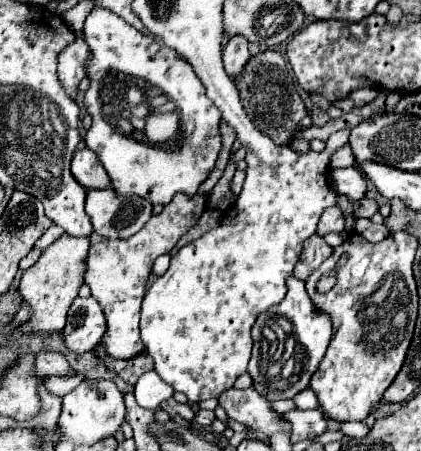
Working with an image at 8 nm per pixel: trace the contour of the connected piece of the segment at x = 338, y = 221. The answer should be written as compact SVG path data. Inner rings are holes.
M334 205L334 207L328 207L328 209L322 213L316 233L318 233L320 237L324 237L324 235L330 233L330 231L342 233L344 227L346 227L346 217L344 217L342 209L340 209L338 205Z

